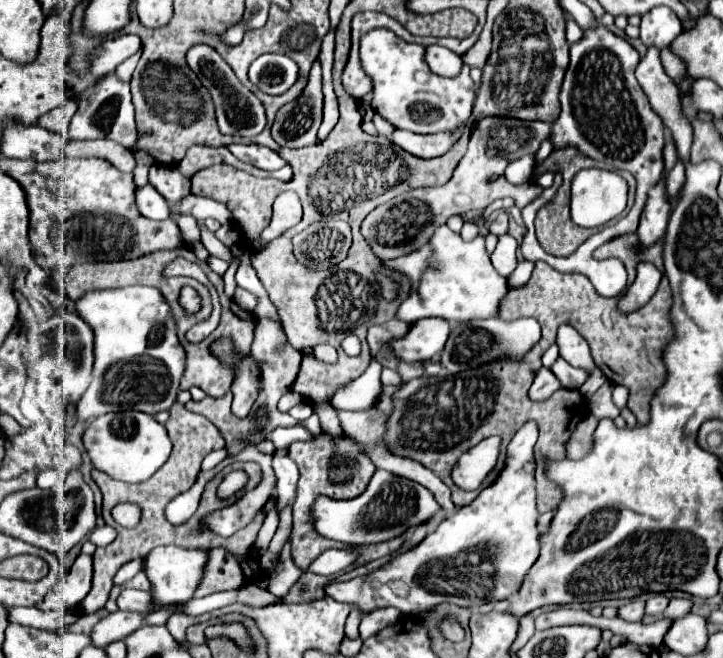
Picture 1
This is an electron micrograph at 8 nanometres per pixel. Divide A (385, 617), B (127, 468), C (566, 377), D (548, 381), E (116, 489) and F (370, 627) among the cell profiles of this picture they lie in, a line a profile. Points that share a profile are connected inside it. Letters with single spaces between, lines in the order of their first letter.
A F
B
C
D
E

